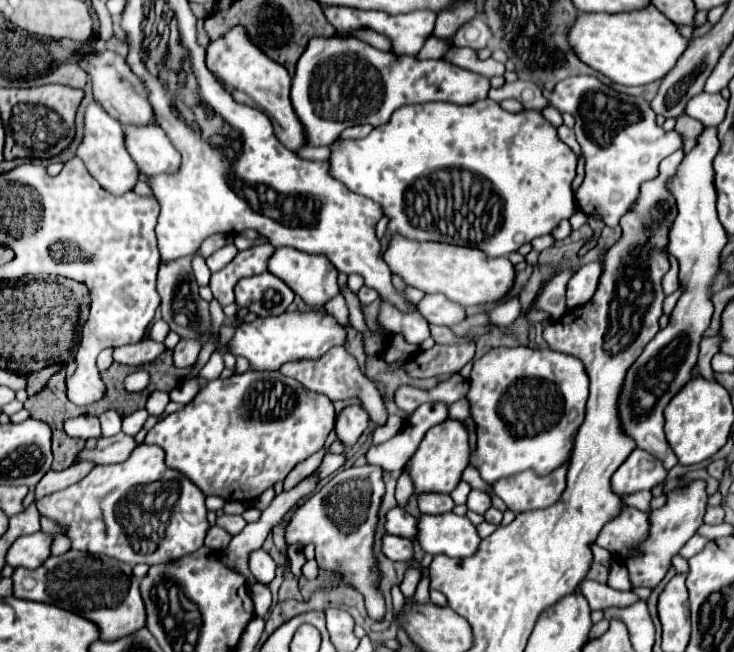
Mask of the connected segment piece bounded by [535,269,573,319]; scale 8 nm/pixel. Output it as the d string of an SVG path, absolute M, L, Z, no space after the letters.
M567 269L559 275L555 275L543 289L543 293L537 297L537 307L545 309L553 319L559 319L565 311L567 311L567 303L565 303L565 287L567 281L573 273Z

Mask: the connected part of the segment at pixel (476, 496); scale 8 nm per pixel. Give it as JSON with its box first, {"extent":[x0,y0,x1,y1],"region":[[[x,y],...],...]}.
{"extent":[467,491,491,515],"region":[[[471,491],[469,499],[467,499],[467,507],[469,507],[469,511],[475,511],[475,513],[483,515],[491,507],[491,499],[483,491]]]}

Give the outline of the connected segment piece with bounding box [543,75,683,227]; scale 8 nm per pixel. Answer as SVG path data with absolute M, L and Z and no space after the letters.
M569 77L557 83L553 91L545 91L543 95L551 107L559 109L561 113L571 113L575 117L575 135L585 157L585 179L575 191L577 207L585 215L599 215L605 225L617 227L619 219L629 211L631 203L637 199L641 183L653 179L653 175L657 175L659 163L667 155L683 147L681 133L677 133L675 129L665 133L665 129L657 123L657 115L653 115L653 107L649 101L645 101L643 97L617 93L611 87L603 85L597 77Z

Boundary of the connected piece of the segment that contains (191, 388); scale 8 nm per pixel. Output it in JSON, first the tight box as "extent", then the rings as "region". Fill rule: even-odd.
{"extent":[169,377,199,405],"region":[[[193,377],[193,379],[187,379],[187,381],[179,383],[169,395],[171,395],[171,401],[187,405],[197,395],[197,391],[199,391],[199,379]]]}

